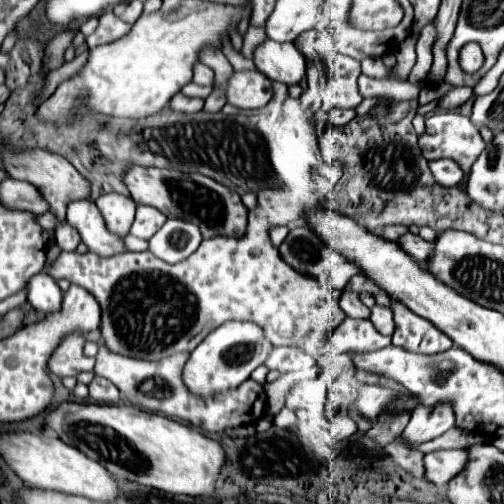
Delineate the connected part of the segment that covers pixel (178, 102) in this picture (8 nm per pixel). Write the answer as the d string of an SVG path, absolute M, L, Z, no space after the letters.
M177 93L175 97L171 97L171 107L175 111L183 111L183 113L195 113L195 111L201 111L203 109L203 99L197 99L197 97L185 97L183 93Z

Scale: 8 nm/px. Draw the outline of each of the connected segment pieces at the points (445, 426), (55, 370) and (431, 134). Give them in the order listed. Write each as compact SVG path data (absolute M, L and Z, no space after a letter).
M419 405L411 413L411 421L401 433L401 439L407 447L413 447L413 445L419 445L443 435L453 425L455 425L455 415L449 405L439 405L433 409Z
M79 335L63 337L63 345L59 345L59 349L55 349L55 353L51 355L49 371L57 377L69 377L81 371L93 371L95 359L83 355L83 345L85 341Z
M439 111L433 117L429 117L425 121L427 131L425 135L419 137L419 147L421 147L421 155L427 161L435 161L435 159L443 159L443 157L451 157L455 161L459 161L459 165L465 169L465 173L469 173L473 161L479 157L479 153L485 149L485 141L479 135L479 129L471 123L469 117L463 117L461 113L455 111Z

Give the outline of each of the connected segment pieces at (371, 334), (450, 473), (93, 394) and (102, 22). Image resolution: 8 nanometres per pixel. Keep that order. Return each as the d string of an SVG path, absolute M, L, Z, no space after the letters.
M347 317L331 337L343 351L377 351L391 343L391 337L381 335L369 319Z
M437 451L425 455L425 477L437 487L447 485L467 465L467 451Z
M95 375L95 379L89 383L89 399L95 401L95 403L115 405L115 403L121 401L121 393L111 381Z
M107 9L107 11L101 15L101 19L99 19L99 27L97 27L97 31L95 31L93 35L87 37L87 45L89 45L89 49L99 47L99 45L107 45L107 43L117 41L119 37L127 35L129 29L131 29L129 23L121 21L119 17L113 15L111 9Z

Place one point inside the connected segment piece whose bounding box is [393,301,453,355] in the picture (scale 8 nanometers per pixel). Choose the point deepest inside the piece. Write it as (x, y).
(413, 333)

